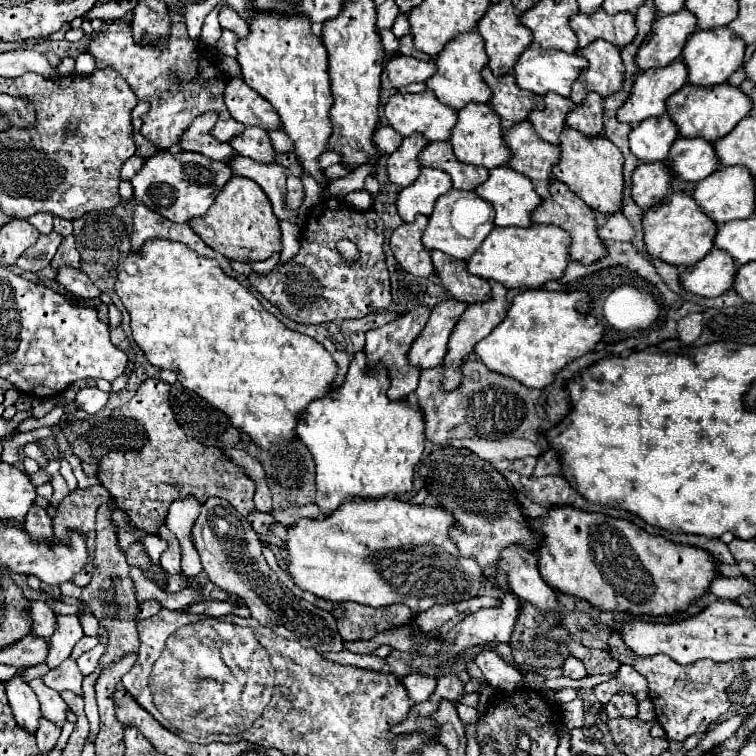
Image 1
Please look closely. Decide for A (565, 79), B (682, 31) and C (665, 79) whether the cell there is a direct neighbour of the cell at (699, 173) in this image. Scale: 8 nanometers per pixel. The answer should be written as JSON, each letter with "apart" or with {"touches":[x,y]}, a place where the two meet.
{"A":"apart","B":"apart","C":"apart"}

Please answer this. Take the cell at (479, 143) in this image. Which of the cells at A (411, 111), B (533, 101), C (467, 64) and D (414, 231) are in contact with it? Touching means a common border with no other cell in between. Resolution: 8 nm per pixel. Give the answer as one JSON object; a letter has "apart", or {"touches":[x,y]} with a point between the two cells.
{"A":{"touches":[454,125]},"B":{"touches":[498,116]},"C":{"touches":[473,102]},"D":"apart"}

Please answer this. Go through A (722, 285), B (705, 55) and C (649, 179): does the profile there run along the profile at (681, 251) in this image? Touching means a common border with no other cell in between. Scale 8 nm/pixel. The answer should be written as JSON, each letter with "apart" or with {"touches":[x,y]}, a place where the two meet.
{"A":{"touches":[700,259]},"B":"apart","C":{"touches":[658,202]}}

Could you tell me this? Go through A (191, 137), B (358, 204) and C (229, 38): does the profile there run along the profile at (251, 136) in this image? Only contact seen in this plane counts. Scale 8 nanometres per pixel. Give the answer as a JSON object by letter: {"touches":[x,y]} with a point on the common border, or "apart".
{"A":{"touches":[234,148]},"B":"apart","C":"apart"}

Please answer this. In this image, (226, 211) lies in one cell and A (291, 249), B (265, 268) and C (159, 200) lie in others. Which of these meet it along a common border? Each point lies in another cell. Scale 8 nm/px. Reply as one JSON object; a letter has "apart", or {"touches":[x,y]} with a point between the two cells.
{"A":{"touches":[280,237]},"B":{"touches":[263,260]},"C":{"touches":[214,199]}}

